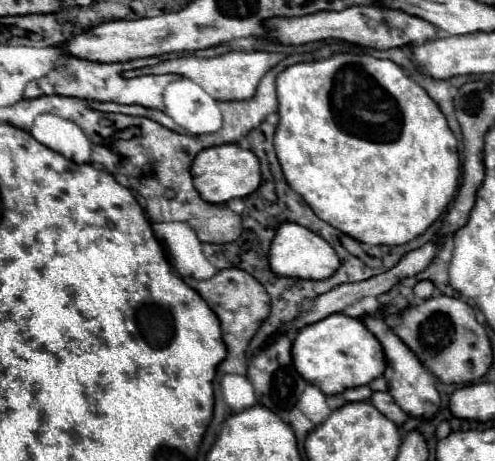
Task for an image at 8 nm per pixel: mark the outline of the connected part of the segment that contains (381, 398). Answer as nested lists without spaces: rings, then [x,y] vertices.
[[[383,391],[383,393],[373,393],[371,395],[371,403],[385,415],[385,417],[389,417],[393,423],[397,423],[397,425],[403,425],[409,417],[407,417],[407,413],[405,411],[401,411],[401,407],[397,407],[397,403],[393,401],[393,397],[387,393],[387,391]]]

